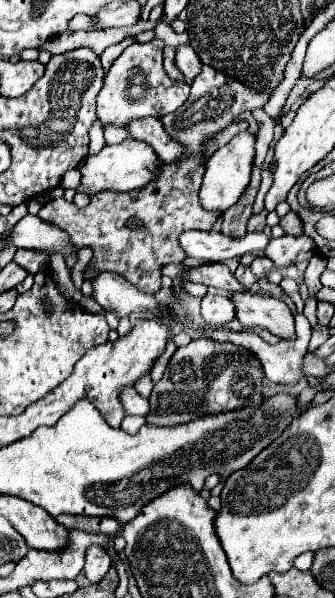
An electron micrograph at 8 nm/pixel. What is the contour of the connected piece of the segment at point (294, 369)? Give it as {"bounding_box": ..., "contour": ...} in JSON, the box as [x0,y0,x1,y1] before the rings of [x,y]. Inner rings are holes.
{"bounding_box":[201,313,311,385],"contour":[[[295,313],[293,317],[295,317],[295,337],[293,339],[281,339],[277,345],[269,345],[267,341],[263,341],[253,331],[235,333],[235,331],[229,331],[227,327],[223,327],[223,329],[201,329],[201,333],[203,333],[203,337],[213,339],[213,341],[231,341],[231,343],[235,343],[239,347],[247,347],[247,351],[251,351],[259,359],[259,363],[263,367],[263,373],[265,373],[265,377],[269,381],[281,383],[281,385],[285,385],[285,383],[293,385],[297,379],[303,377],[303,373],[301,373],[303,357],[307,353],[307,345],[309,345],[309,339],[311,339],[311,325],[309,325],[307,317],[303,313]]]}

